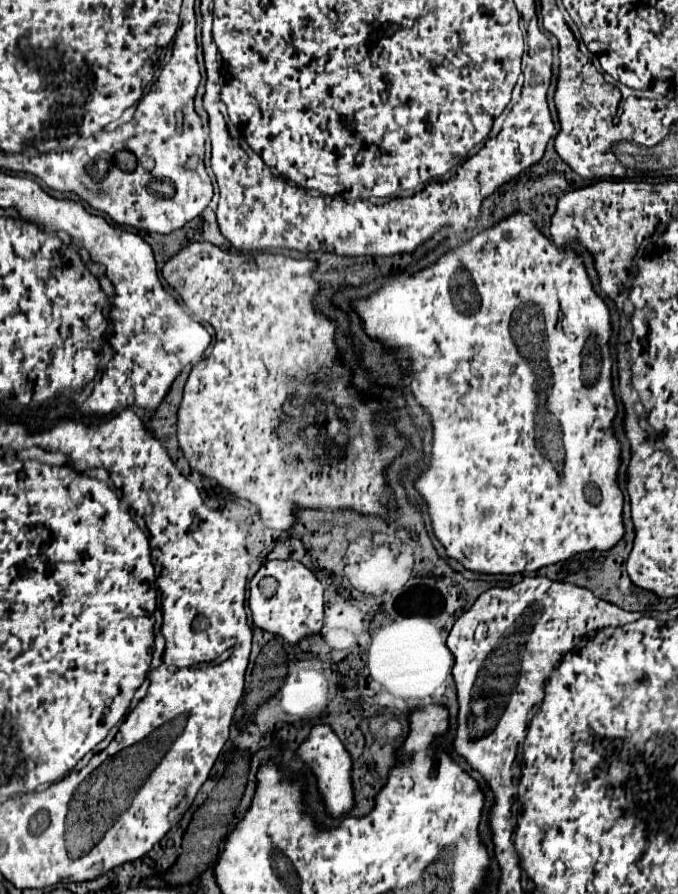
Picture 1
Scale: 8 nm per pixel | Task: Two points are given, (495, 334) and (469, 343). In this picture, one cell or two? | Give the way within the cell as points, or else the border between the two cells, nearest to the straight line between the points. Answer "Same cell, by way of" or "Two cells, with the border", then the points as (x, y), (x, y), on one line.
Same cell, by way of (482, 336)

